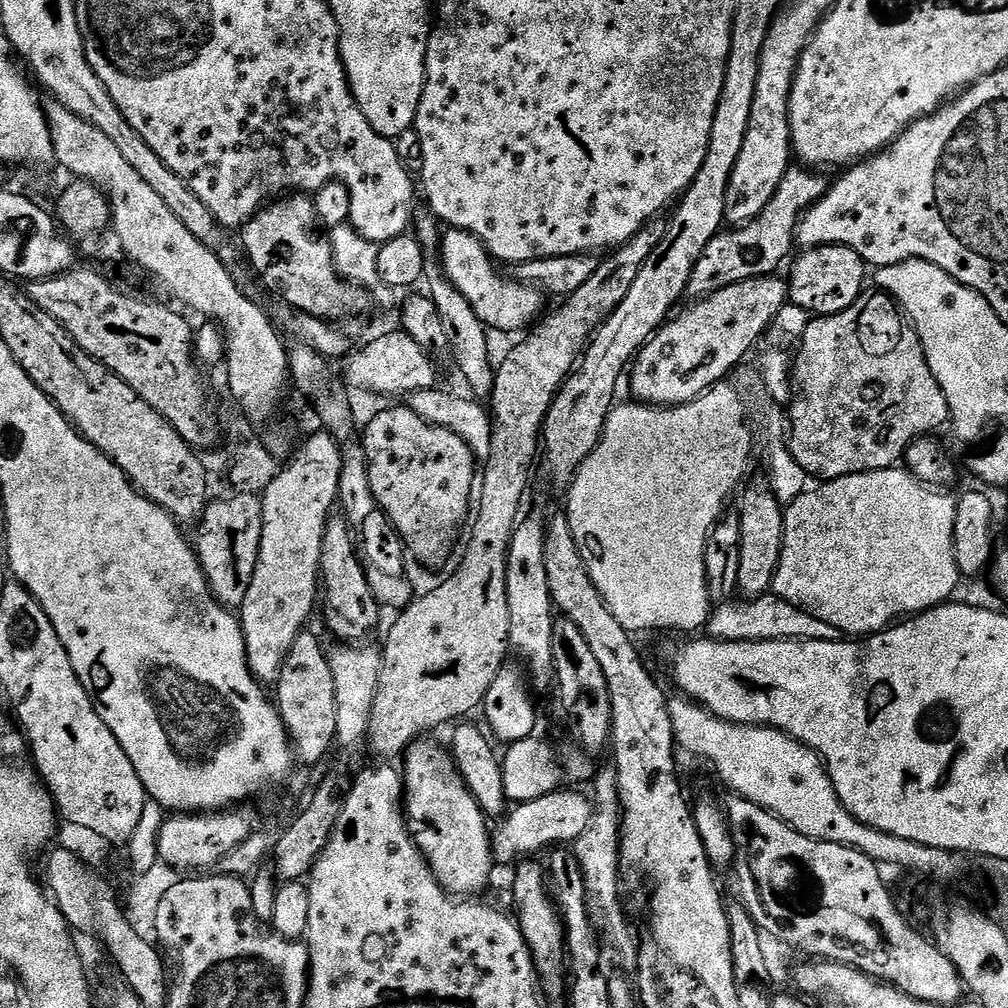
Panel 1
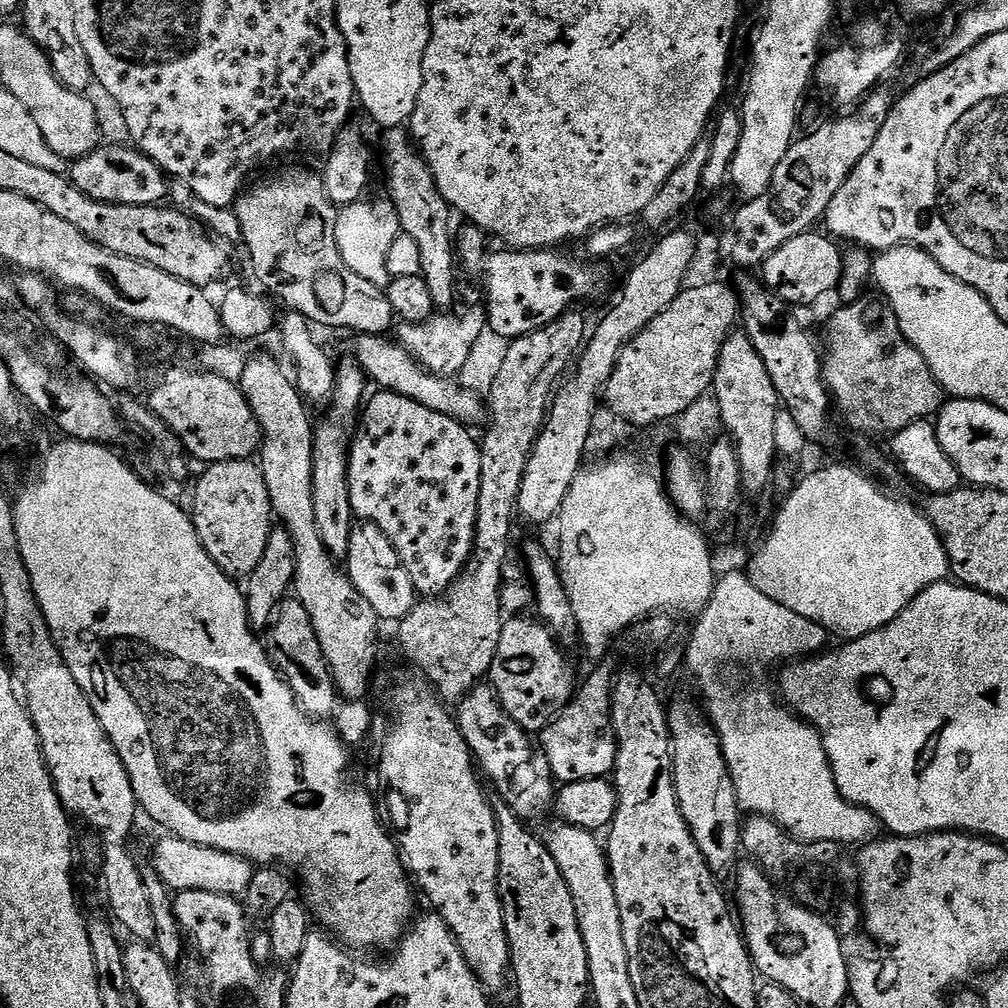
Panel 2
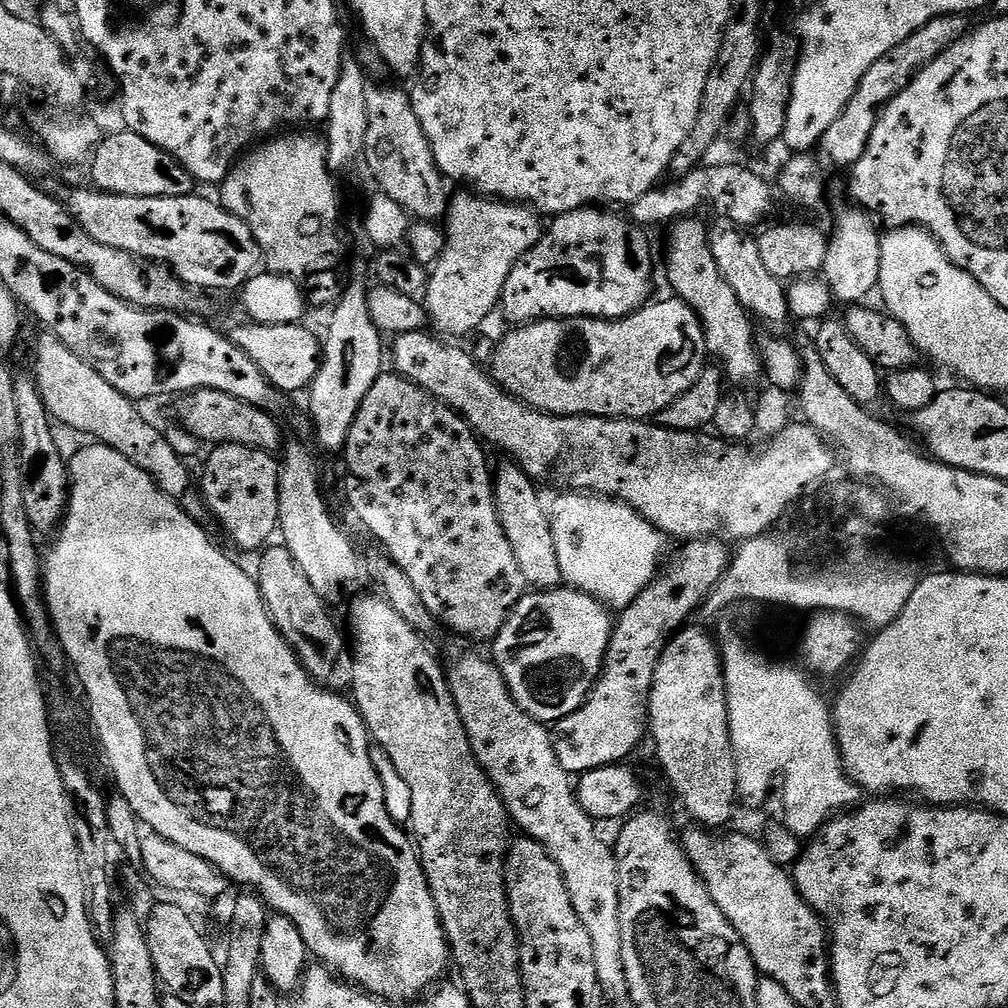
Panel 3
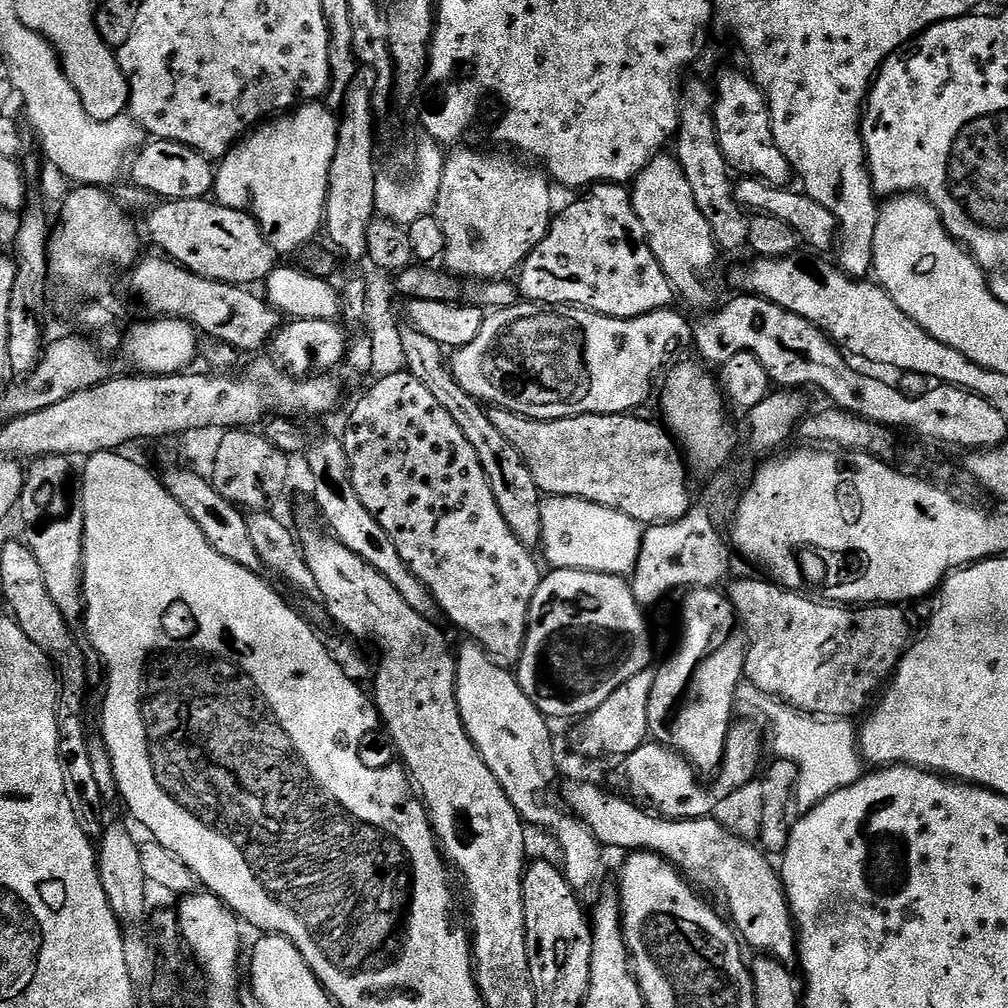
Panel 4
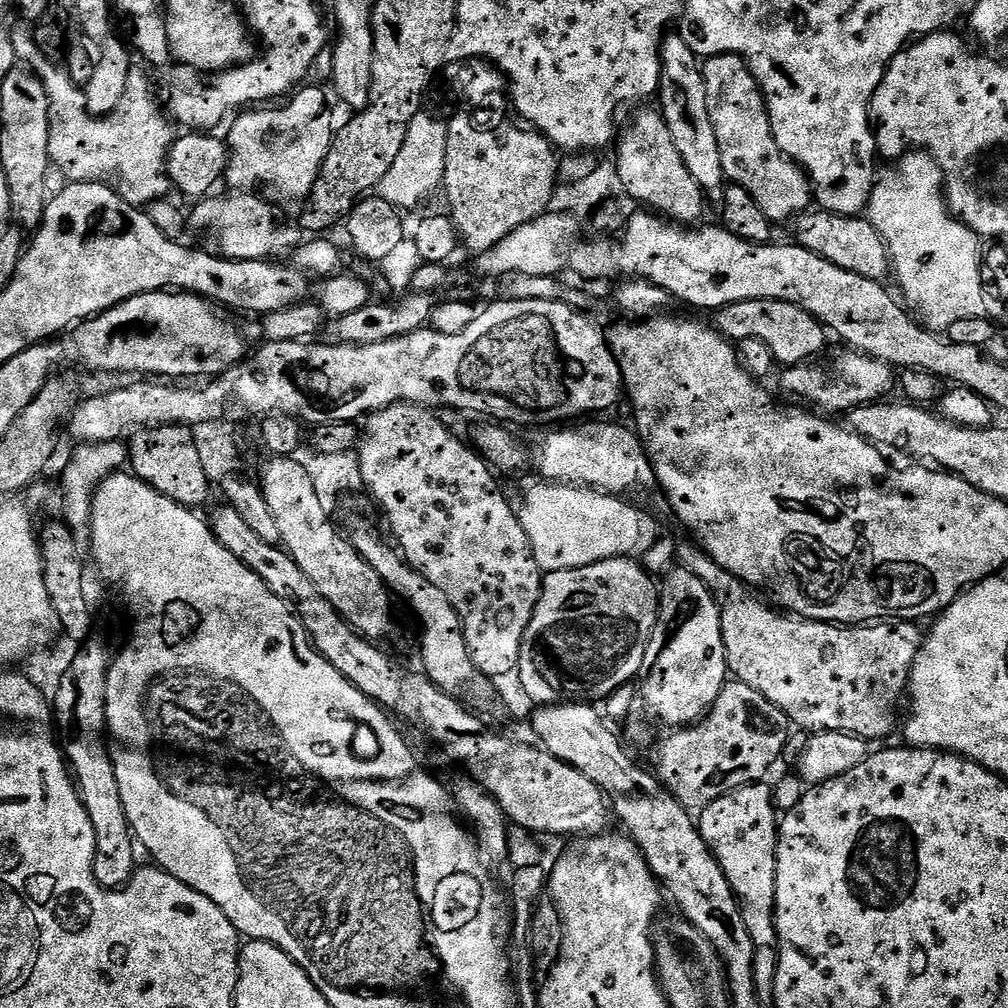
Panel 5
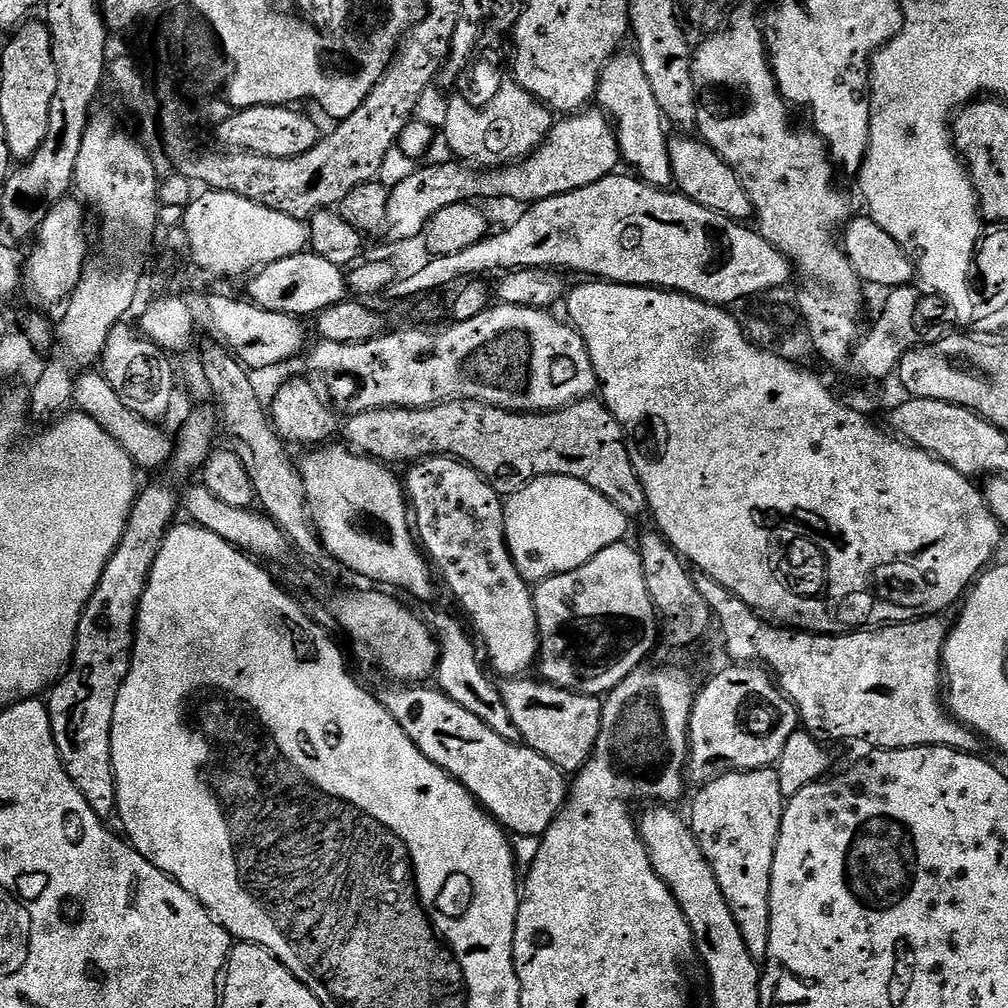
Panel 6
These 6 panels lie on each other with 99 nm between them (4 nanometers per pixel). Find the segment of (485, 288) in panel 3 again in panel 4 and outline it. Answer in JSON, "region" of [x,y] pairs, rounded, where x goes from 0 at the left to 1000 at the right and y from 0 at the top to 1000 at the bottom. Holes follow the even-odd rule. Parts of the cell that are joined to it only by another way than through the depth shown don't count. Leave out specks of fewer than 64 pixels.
{"region":[[[460,146],[443,152],[438,169],[438,185],[435,188],[431,207],[433,219],[438,224],[440,233],[439,265],[449,275],[465,274],[462,276],[468,280],[507,275],[549,225],[549,184],[535,166],[517,161],[511,154],[495,155],[492,151],[471,151],[468,147]]]}

